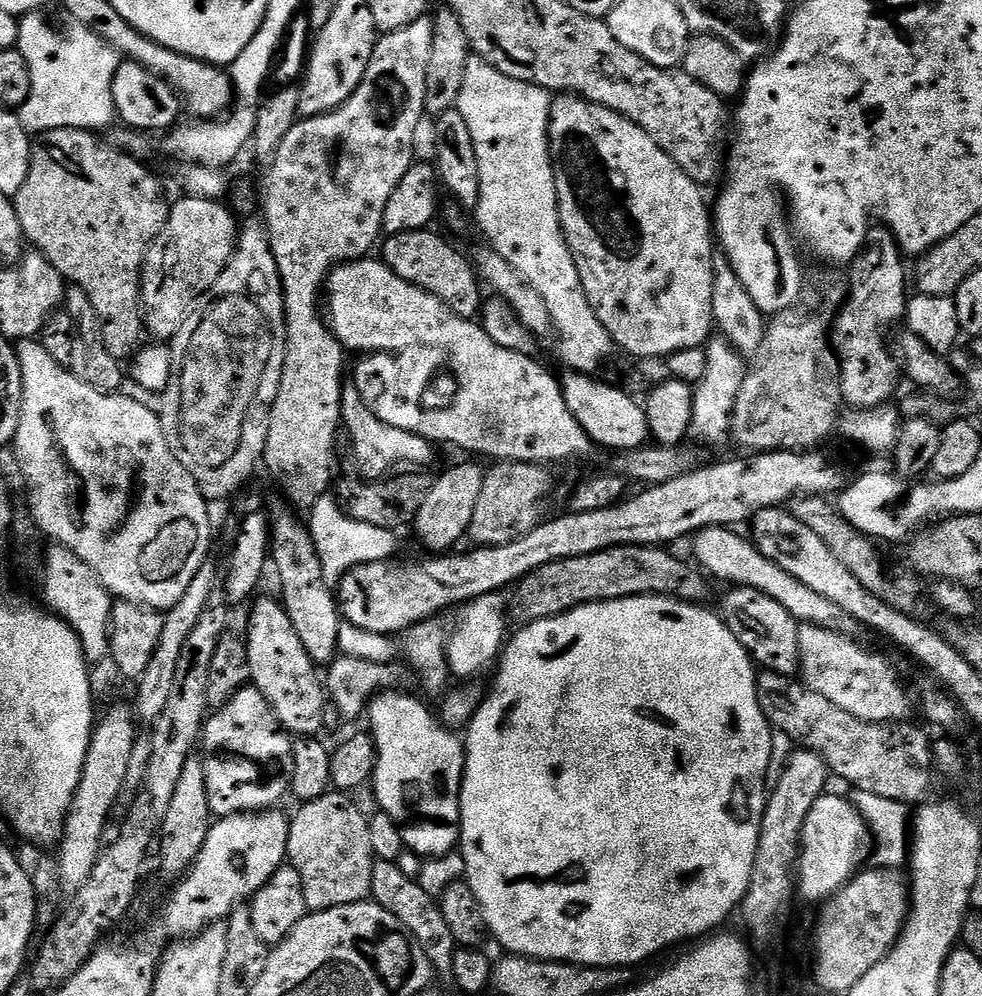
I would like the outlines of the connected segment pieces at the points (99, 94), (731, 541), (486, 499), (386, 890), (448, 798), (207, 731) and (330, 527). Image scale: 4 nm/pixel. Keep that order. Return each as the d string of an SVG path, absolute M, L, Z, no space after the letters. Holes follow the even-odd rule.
M37 10L19 17L20 29L16 42L22 58L26 58L32 83L28 100L18 109L20 125L29 134L53 132L59 128L100 130L96 128L110 127L114 123L111 82L122 61L120 53L105 40L98 38L89 28L55 28L44 15L43 11Z
M731 527L703 528L701 532L695 533L694 539L691 541L691 543L693 542L692 552L696 555L697 560L695 563L713 581L715 581L714 579L725 580L728 586L753 588L774 598L798 622L813 624L819 628L829 628L831 632L848 634L853 631L851 628L854 628L854 622L850 618L850 614L846 614L846 610L842 610L842 606L834 606L834 602L830 602L830 598L822 598L820 594L814 594L814 590L802 586L796 578L786 574L777 564L770 562L757 551L749 539L744 537L743 540L736 532L739 531L733 530Z
M496 462L491 467L484 473L484 481L474 506L471 535L476 535L480 542L517 540L542 523L540 500L551 494L552 476L544 469L547 467L539 463Z
M389 860L375 861L371 872L371 892L369 897L387 913L398 918L401 929L407 934L421 959L431 966L433 973L447 979L452 974L453 956L456 945L444 921L439 907L432 901L429 893L417 881L412 881Z
M389 690L372 697L366 720L372 723L370 735L376 745L376 766L372 769L370 788L376 791L379 811L391 818L400 830L403 847L417 852L420 858L445 856L460 842L460 798L448 780L459 781L464 775L464 741L455 731L438 723L437 717L420 700L402 696L398 690Z
M254 686L241 688L224 705L215 709L211 714L202 724L202 750L204 751L202 767L209 813L213 817L219 818L221 816L233 816L239 812L262 812L275 809L279 805L276 803L286 796L286 786L270 786L268 790L260 790L260 786L256 786L258 784L256 780L260 780L260 770L256 766L252 766L252 764L234 762L240 752L234 752L234 750L224 748L224 746L214 746L212 744L212 726L218 726L218 728L220 726L238 726L238 730L244 726L246 728L246 742L248 742L248 746L254 746L252 756L274 758L274 760L281 761L285 765L292 758L293 737L280 727L280 723L276 721L275 714L272 713L272 707L268 705L264 695ZM264 746L266 746L266 752L264 752ZM236 786L242 788L242 792L232 790ZM214 788L230 788L230 792L224 792L224 796L232 796L232 798L214 800L216 796L222 794L222 792L218 792Z
M321 498L312 505L310 515L312 515L312 524L310 523L310 531L312 533L313 542L316 544L317 556L320 559L321 570L324 573L324 579L328 582L339 581L352 568L358 567L360 564L369 564L370 562L378 562L379 560L391 561L392 556L396 552L396 532L387 528L379 528L378 526L370 526L361 520L353 520L345 511L340 510L339 506L329 498Z

